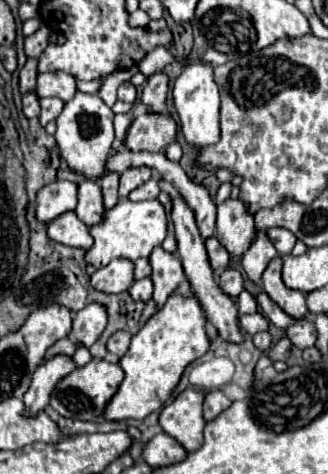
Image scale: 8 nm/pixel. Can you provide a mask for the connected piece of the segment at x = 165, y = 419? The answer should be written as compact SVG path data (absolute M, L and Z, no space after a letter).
M189 387L179 393L159 415L159 425L167 435L177 439L189 453L203 445L203 399L201 389Z

